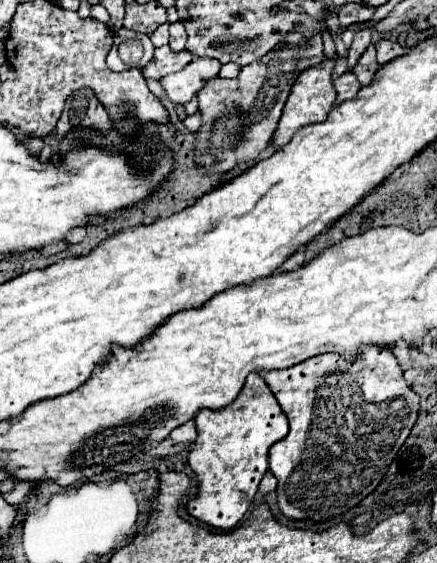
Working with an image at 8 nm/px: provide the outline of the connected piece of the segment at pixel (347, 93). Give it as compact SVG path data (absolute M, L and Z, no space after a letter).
M348 71L348 73L344 73L344 75L340 75L336 81L334 81L334 89L338 91L338 103L342 103L342 101L348 101L348 99L354 99L356 97L356 93L360 91L360 83L358 83L358 79Z

